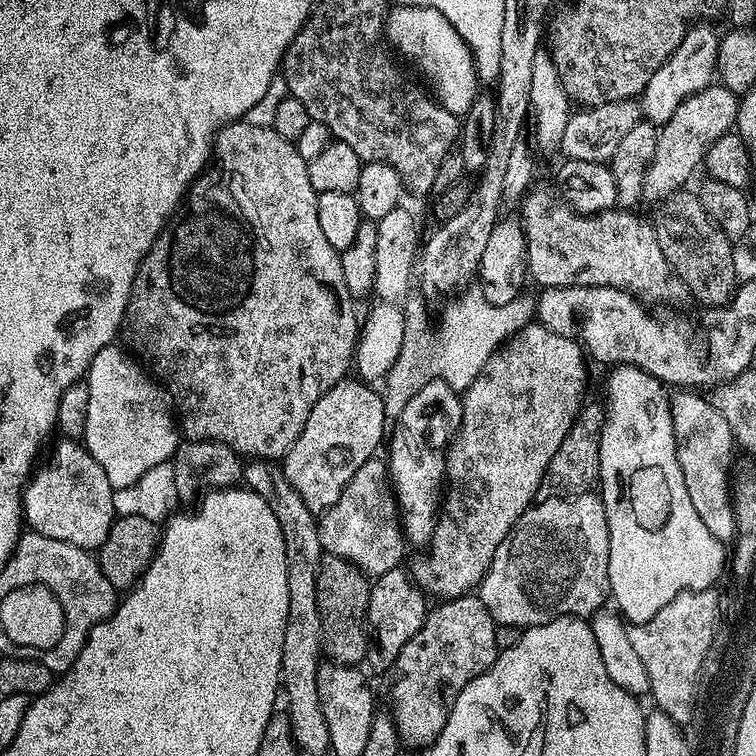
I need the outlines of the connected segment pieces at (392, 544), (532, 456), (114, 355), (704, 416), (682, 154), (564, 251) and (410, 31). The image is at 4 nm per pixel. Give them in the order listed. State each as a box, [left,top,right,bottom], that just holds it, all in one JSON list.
[[319,459,406,577],[410,322,586,600],[82,343,182,490],[671,390,736,540],[643,82,739,202],[518,187,686,306],[386,3,478,118]]

